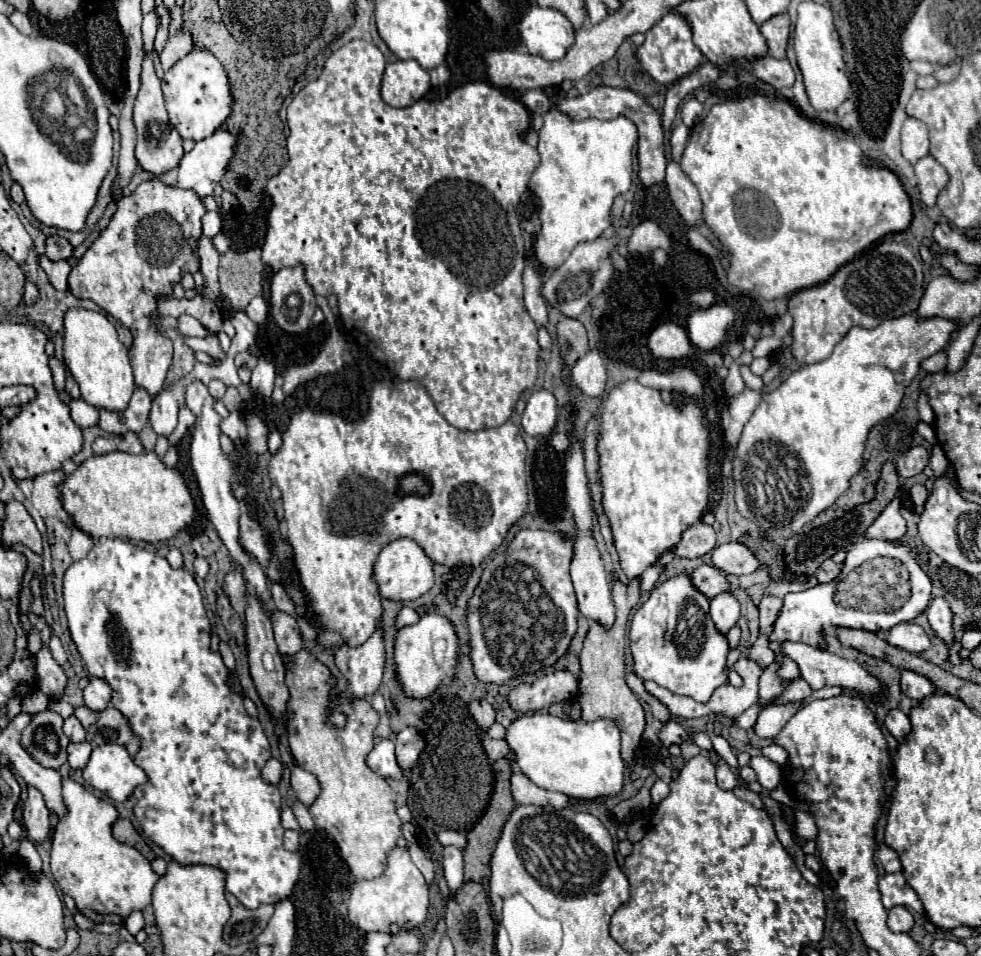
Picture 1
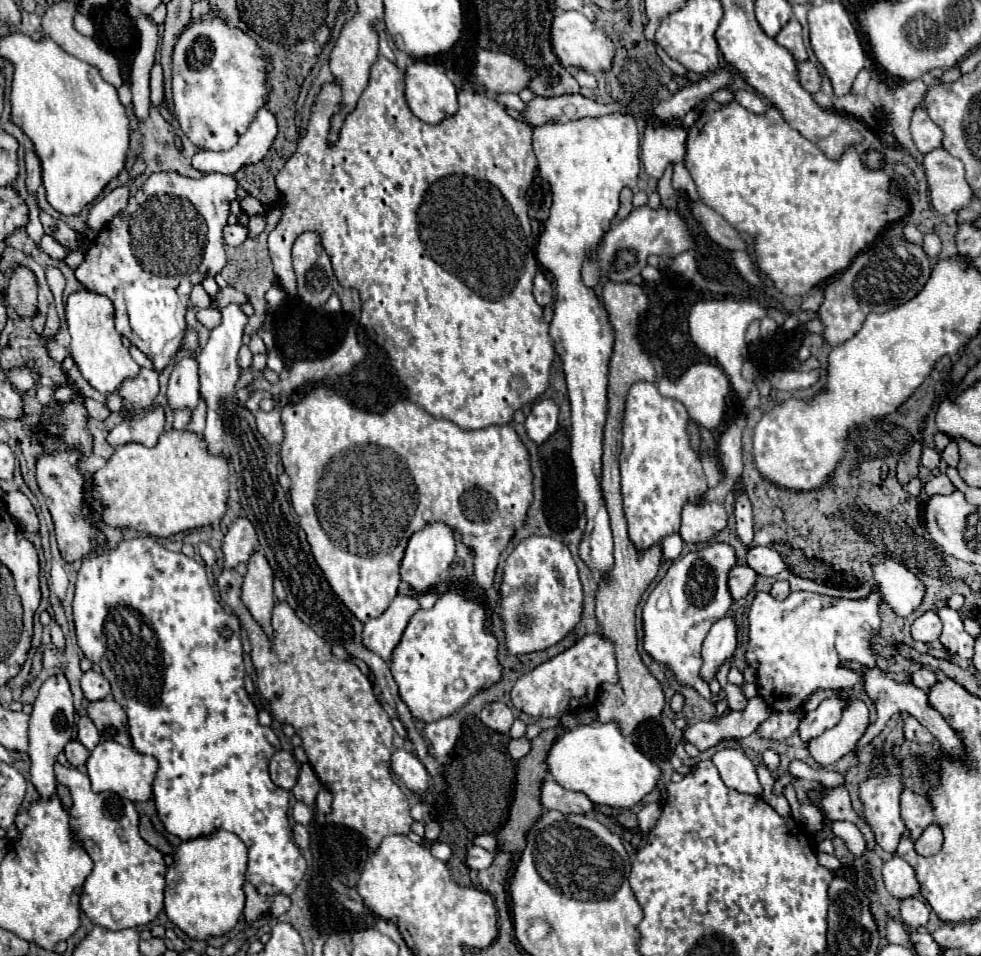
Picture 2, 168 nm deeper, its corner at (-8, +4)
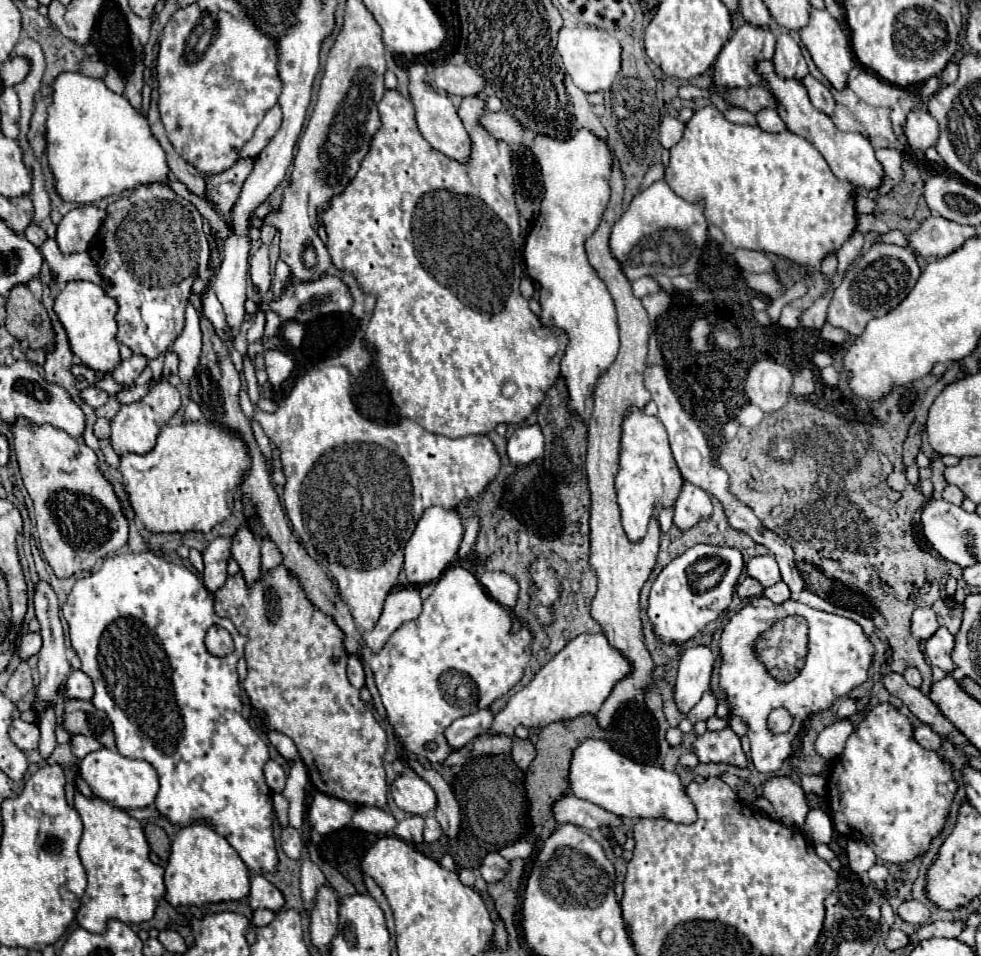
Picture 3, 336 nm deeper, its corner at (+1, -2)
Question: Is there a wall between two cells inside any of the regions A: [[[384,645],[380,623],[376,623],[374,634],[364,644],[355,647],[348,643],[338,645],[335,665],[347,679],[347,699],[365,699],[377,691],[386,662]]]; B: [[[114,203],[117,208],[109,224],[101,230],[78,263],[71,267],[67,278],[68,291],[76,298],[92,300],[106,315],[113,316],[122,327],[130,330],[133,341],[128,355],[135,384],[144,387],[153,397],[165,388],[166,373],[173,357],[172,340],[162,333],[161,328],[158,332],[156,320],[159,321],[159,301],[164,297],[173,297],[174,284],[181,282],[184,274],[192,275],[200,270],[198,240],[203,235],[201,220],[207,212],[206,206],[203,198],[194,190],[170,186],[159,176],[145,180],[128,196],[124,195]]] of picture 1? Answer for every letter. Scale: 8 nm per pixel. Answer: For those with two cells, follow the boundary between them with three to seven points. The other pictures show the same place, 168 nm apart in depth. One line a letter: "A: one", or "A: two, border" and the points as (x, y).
A: one
B: one

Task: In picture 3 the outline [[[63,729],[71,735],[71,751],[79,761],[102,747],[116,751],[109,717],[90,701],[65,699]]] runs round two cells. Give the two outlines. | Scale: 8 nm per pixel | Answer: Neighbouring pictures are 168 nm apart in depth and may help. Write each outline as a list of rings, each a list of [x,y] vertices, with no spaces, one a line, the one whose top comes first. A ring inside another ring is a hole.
[[[65,699],[62,725],[70,735],[90,736],[99,741],[102,747],[116,751],[109,717],[90,701]]]
[[[83,734],[71,735],[70,741],[71,751],[77,757],[79,761],[85,758],[87,754],[96,752],[102,748],[102,745],[95,738],[90,736],[83,736]]]

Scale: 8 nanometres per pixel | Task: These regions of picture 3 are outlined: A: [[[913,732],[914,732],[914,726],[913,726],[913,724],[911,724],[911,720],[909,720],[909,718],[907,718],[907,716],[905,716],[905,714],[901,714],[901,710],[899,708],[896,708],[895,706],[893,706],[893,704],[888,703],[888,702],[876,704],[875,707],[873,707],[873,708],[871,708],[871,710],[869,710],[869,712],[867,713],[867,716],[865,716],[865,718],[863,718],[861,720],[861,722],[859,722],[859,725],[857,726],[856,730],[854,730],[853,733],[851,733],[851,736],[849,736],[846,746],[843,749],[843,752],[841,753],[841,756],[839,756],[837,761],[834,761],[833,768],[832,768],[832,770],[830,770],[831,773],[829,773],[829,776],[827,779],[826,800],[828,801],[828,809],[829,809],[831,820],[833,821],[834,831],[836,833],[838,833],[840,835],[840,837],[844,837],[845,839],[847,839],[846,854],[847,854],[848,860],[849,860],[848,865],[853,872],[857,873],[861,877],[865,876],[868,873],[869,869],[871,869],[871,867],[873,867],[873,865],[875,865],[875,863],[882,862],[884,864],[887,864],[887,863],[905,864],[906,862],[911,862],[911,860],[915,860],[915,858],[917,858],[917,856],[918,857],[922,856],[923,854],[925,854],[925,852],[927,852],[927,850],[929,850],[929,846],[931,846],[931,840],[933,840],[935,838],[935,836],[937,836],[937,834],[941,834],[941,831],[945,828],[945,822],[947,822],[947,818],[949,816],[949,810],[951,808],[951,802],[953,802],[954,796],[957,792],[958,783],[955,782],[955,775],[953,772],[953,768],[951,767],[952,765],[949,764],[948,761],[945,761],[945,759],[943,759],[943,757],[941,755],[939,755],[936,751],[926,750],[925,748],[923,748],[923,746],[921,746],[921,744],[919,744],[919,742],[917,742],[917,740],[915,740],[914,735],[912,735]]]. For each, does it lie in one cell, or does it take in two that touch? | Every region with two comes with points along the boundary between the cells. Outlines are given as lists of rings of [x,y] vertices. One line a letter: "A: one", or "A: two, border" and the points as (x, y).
A: two, border (847, 840), (862, 841), (879, 861)

